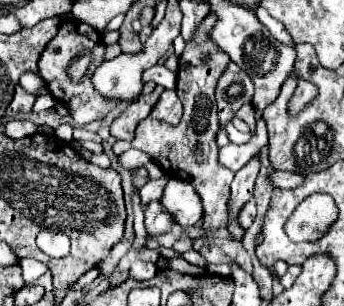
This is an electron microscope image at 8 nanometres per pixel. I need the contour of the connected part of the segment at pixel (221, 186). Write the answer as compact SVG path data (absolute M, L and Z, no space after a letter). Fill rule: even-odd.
M198 34L194 36L192 42L186 44L182 56L180 56L180 68L178 68L178 86L176 92L184 104L184 116L178 126L170 126L164 122L158 122L154 118L144 118L136 126L136 136L130 142L116 140L112 146L112 152L120 156L122 152L130 148L138 148L146 152L150 158L154 158L160 168L164 170L166 176L174 176L180 180L186 180L194 186L198 196L202 198L202 228L206 232L218 230L218 228L228 228L228 200L230 200L230 184L234 178L234 172L224 168L218 162L218 144L216 144L216 134L220 130L218 122L218 108L216 108L216 82L220 80L220 74L224 74L230 58L224 54L220 48L212 50L216 42L212 40L202 40ZM210 54L210 62L204 64L202 56Z

